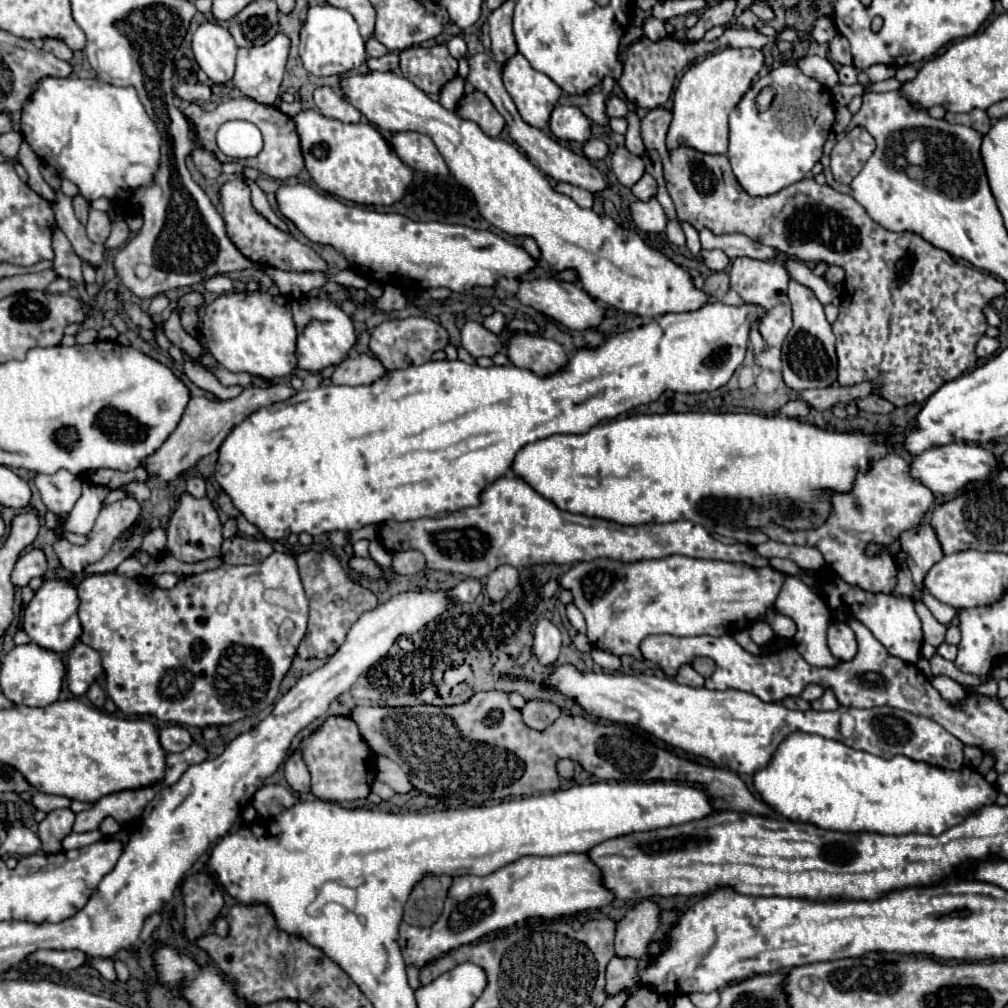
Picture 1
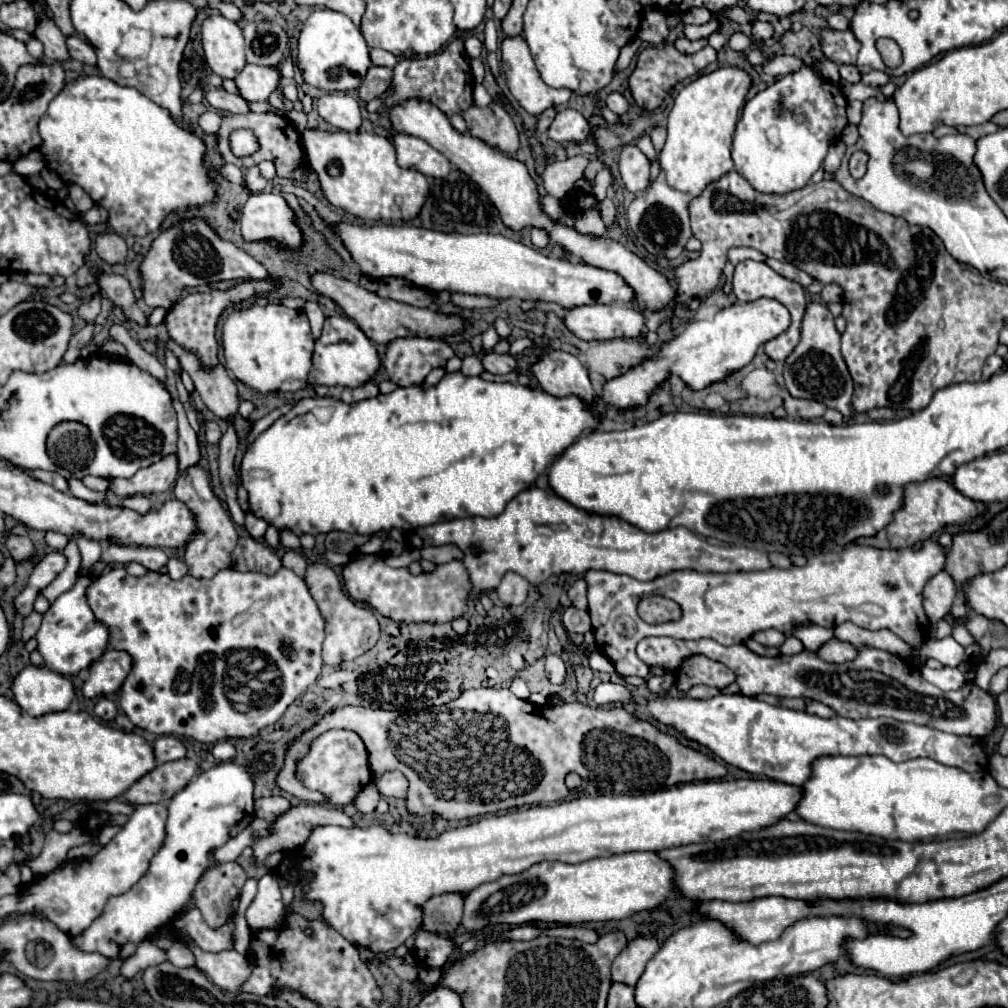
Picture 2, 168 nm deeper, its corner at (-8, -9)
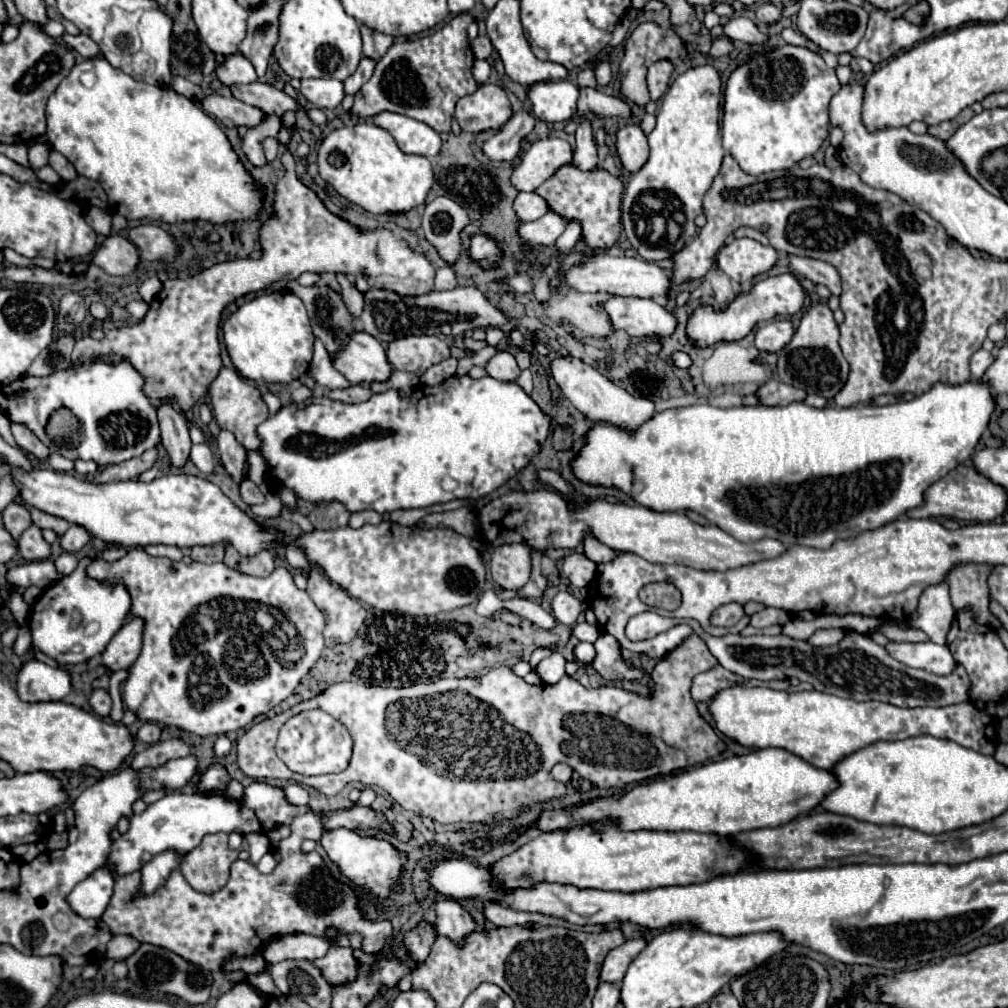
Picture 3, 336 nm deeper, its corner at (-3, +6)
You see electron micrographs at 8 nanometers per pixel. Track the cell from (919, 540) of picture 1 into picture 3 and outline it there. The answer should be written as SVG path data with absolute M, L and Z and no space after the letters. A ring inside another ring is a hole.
M943 583L943 585L931 585L931 589L923 591L917 609L909 617L909 625L925 631L933 643L943 645L947 629L951 627L953 619L955 609L949 599L949 587L947 583Z

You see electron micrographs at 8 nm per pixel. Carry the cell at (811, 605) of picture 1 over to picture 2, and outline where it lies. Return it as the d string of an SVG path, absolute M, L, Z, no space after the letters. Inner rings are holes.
M808 624L808 626L796 626L792 630L792 636L796 636L804 644L806 650L818 652L828 640L834 638L834 630L824 628L824 626L816 626L816 624Z

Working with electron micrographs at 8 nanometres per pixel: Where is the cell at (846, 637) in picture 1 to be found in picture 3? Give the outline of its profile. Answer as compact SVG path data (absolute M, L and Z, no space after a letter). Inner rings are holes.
M817 629L809 637L809 643L813 647L829 647L829 645L837 645L843 639L843 635L845 635L843 629Z

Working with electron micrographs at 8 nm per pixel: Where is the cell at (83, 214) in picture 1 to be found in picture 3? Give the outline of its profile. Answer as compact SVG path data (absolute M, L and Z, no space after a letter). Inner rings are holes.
M51 149L51 155L49 155L49 165L61 175L61 179L63 181L71 181L71 179L75 179L77 177L77 171L75 171L75 167L59 153L59 151L55 151L55 149Z

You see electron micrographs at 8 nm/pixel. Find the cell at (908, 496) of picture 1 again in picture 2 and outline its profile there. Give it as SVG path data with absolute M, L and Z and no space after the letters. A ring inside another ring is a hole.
M928 478L924 482L910 482L904 486L902 506L894 512L892 522L884 530L880 530L876 536L858 538L858 540L854 540L854 544L872 546L872 548L880 548L880 550L908 548L918 540L932 538L944 526L962 524L962 522L974 518L978 512L984 512L984 510L986 510L984 504L976 504L974 500L956 492L956 488L952 488L952 484L946 478Z

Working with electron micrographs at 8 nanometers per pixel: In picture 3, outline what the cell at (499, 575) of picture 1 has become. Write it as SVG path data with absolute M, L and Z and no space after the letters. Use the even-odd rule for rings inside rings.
M525 543L497 545L489 549L489 571L503 589L521 589L531 575L531 557Z

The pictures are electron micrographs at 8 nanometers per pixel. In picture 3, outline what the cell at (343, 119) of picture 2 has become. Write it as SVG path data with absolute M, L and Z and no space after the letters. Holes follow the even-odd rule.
M303 79L299 91L319 109L335 109L345 97L343 83L337 79Z

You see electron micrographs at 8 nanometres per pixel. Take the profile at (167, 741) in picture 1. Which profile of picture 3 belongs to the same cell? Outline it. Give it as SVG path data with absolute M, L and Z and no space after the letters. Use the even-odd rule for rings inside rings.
M143 723L137 731L137 739L143 743L157 743L161 737L161 729L155 723Z

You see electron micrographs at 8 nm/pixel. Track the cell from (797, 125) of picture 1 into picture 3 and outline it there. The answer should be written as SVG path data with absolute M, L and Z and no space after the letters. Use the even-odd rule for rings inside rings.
M783 45L751 55L743 65L731 71L725 83L725 103L721 135L725 151L749 175L763 175L779 169L791 169L803 157L813 155L829 133L829 101L841 89L835 69L829 69L819 53L807 47Z

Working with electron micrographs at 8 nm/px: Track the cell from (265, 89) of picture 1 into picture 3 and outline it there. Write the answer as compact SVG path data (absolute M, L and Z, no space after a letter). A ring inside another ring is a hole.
M235 53L235 55L227 57L227 61L215 69L215 75L217 75L219 81L223 81L229 87L237 85L237 83L257 81L253 65L241 53Z

